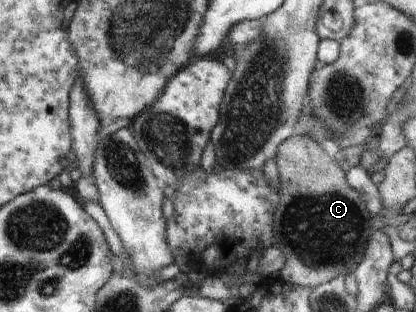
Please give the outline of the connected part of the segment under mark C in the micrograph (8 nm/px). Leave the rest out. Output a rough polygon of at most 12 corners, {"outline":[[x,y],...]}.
{"outline":[[283,141],[273,246],[279,279],[353,274],[373,235],[332,152]]}

